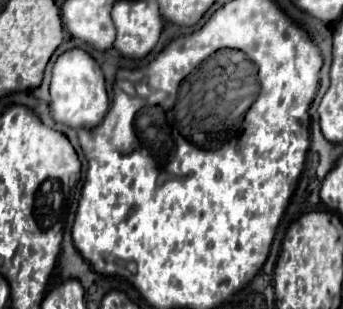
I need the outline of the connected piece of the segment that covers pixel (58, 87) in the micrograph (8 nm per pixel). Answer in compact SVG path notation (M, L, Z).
M81 48L67 50L61 54L53 66L51 78L51 116L55 122L67 124L75 130L79 128L95 128L101 124L109 110L109 96L105 90L105 78L99 64Z

